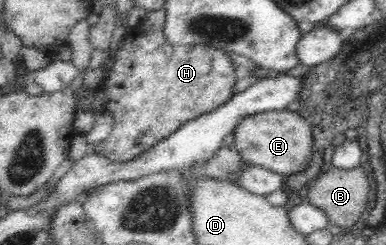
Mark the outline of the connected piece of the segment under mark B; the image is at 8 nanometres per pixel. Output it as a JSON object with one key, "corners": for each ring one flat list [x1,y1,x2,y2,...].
{"corners":[[328,165,303,190,302,195,305,202,326,213,327,223,346,228,354,225,360,214,365,211,370,190,370,180,361,167,344,170]]}

